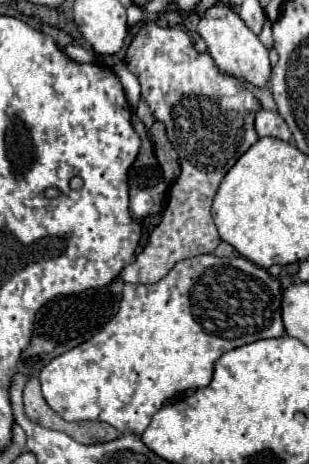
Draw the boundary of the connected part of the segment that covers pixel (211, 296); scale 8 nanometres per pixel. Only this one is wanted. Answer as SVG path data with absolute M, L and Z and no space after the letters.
M197 255L179 261L157 283L125 283L117 315L89 341L51 359L41 369L39 381L43 399L65 421L105 421L123 435L141 435L167 399L187 389L207 387L213 375L213 365L225 351L259 339L285 335L281 291L279 279L239 255Z

